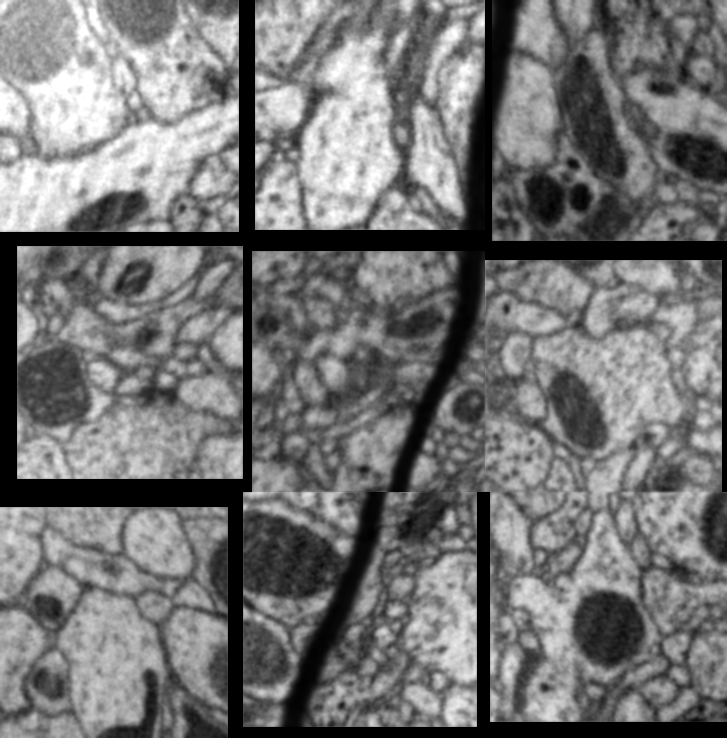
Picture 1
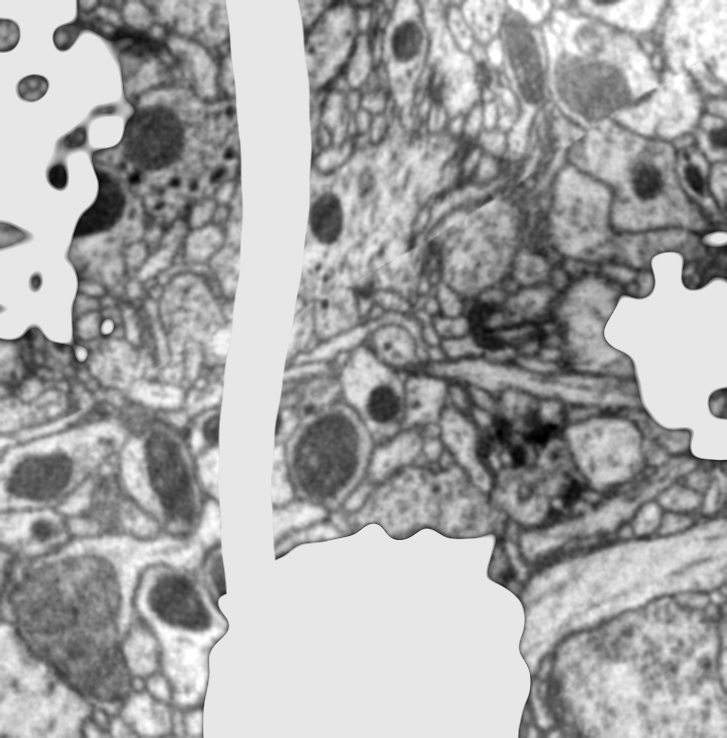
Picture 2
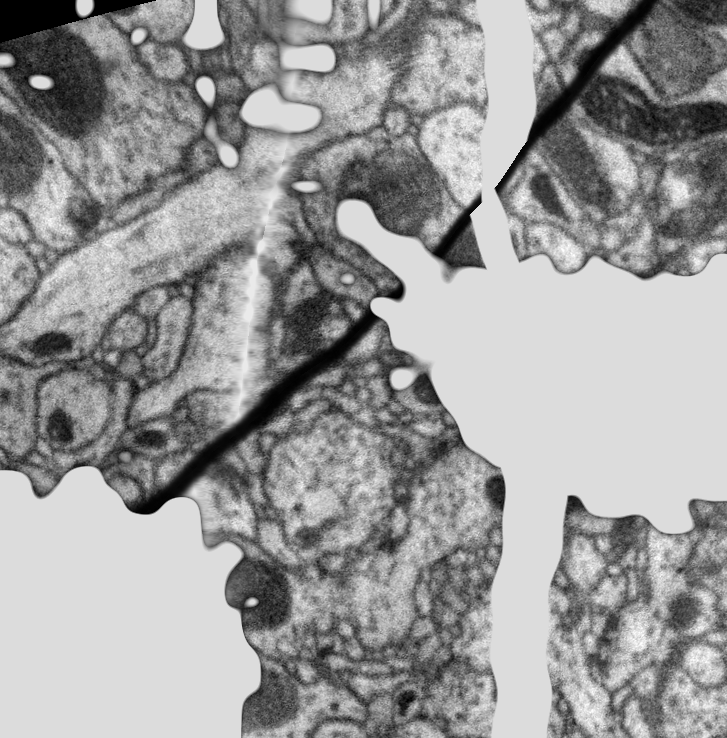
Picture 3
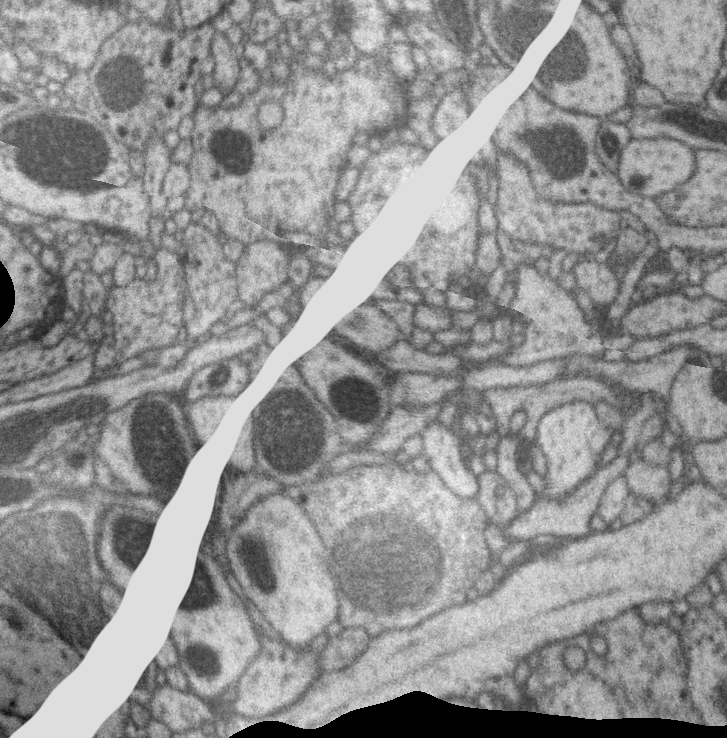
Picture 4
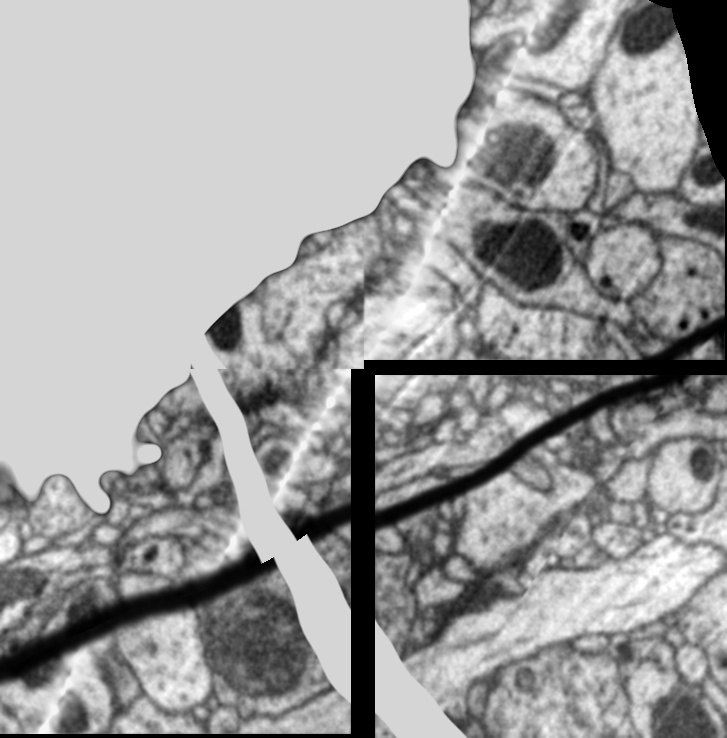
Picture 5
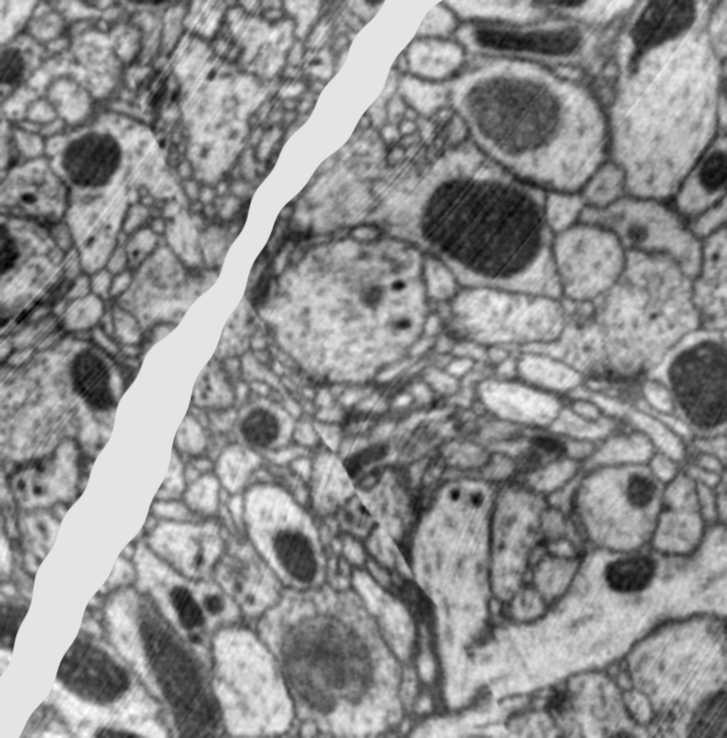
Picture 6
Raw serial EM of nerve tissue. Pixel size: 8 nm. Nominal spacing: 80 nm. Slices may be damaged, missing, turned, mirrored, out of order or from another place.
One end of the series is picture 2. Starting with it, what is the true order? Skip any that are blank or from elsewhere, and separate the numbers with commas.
2, 4, 5, 3, 6, 1

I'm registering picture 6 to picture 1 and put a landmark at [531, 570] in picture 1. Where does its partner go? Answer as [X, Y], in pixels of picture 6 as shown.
[164, 204]

